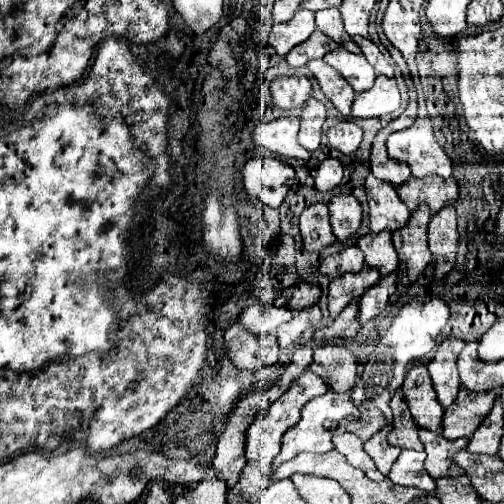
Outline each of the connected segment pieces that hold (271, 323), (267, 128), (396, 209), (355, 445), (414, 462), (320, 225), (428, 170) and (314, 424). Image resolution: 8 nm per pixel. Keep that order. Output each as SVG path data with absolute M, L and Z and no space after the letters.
M254 304L240 314L238 322L256 336L266 336L274 334L276 328L284 322L290 322L290 318L292 312L288 308L276 308L274 304Z
M286 116L286 118L260 124L254 130L254 138L262 148L274 154L308 162L310 152L298 144L298 138L296 138L298 128L300 128L300 120L296 116Z
M372 174L366 178L366 198L368 198L368 220L372 232L394 232L410 220L410 210L398 198L396 190L382 180L376 180Z
M354 434L334 436L334 446L346 458L348 464L352 464L354 468L360 468L368 478L372 478L376 482L382 482L384 480L384 476L378 472L374 460L364 452L362 440L358 436L354 436Z
M402 450L402 454L394 462L388 478L394 484L414 486L414 488L420 488L426 494L434 494L436 492L436 482L424 470L424 458L426 458L426 452Z
M324 202L310 204L304 208L300 216L300 234L304 242L304 250L322 252L336 242L328 222L328 206Z
M426 116L416 118L410 128L390 134L386 148L390 158L406 162L410 166L414 178L438 174L446 180L452 176L452 160L436 142L432 124Z
M328 396L314 398L314 400L310 400L310 404L306 404L306 408L302 408L302 420L284 434L284 438L282 438L282 450L274 458L272 470L276 470L280 464L292 460L300 452L328 452L330 450L330 440L332 440L334 432L338 432L338 426L342 426L346 422L346 416L360 416L360 418L364 418L364 422L360 426L366 426L366 428L358 428L358 436L362 434L362 430L366 430L366 440L384 426L382 424L382 416L380 416L378 410L356 408L350 400L344 402L344 406L342 404L338 406L338 402L328 400Z

